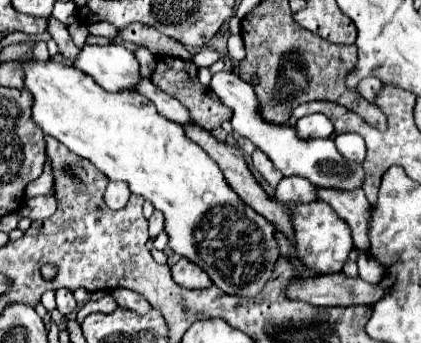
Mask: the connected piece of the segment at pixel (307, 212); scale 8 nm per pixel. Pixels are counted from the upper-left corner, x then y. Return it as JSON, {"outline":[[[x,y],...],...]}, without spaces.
{"outline":[[[312,201],[306,205],[290,205],[292,215],[294,215],[294,247],[298,251],[298,259],[310,267],[316,269],[324,275],[328,273],[340,273],[348,253],[354,249],[352,245],[352,233],[348,223],[338,217],[338,213],[334,209],[330,209],[330,205],[326,201]]]}

